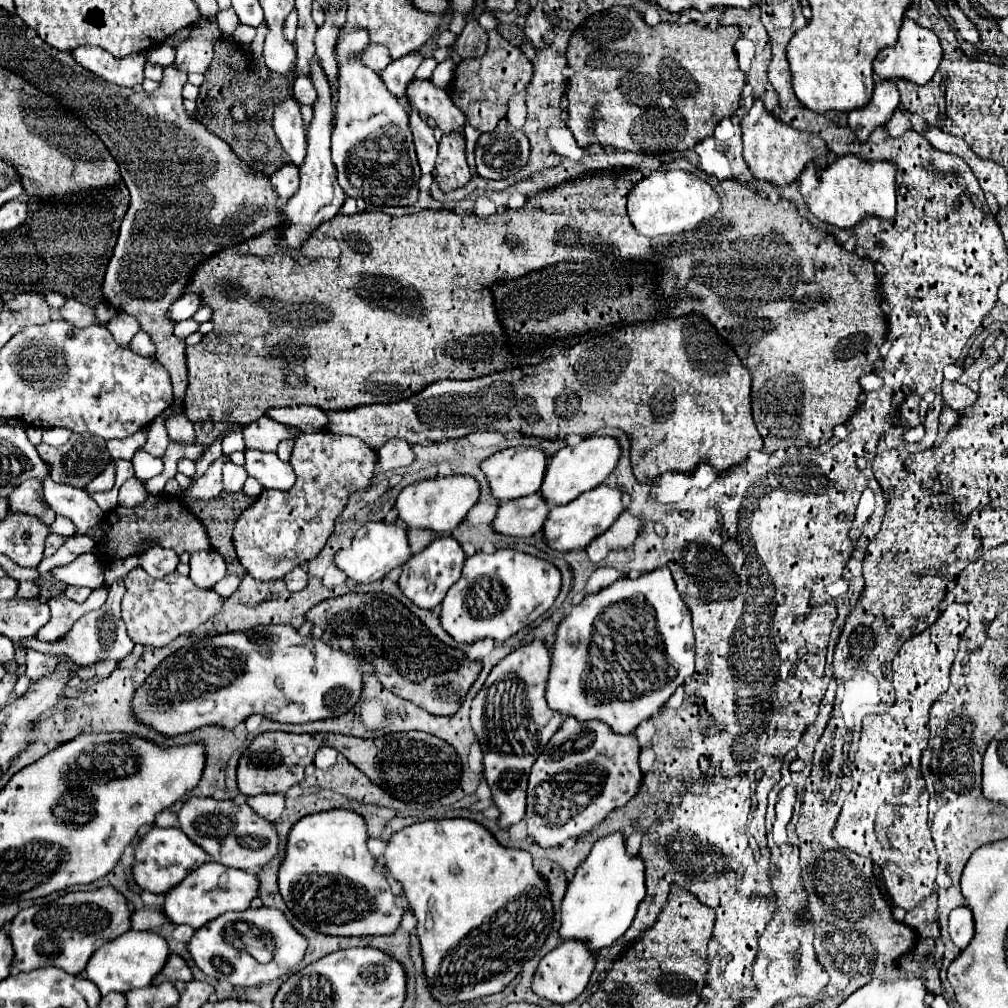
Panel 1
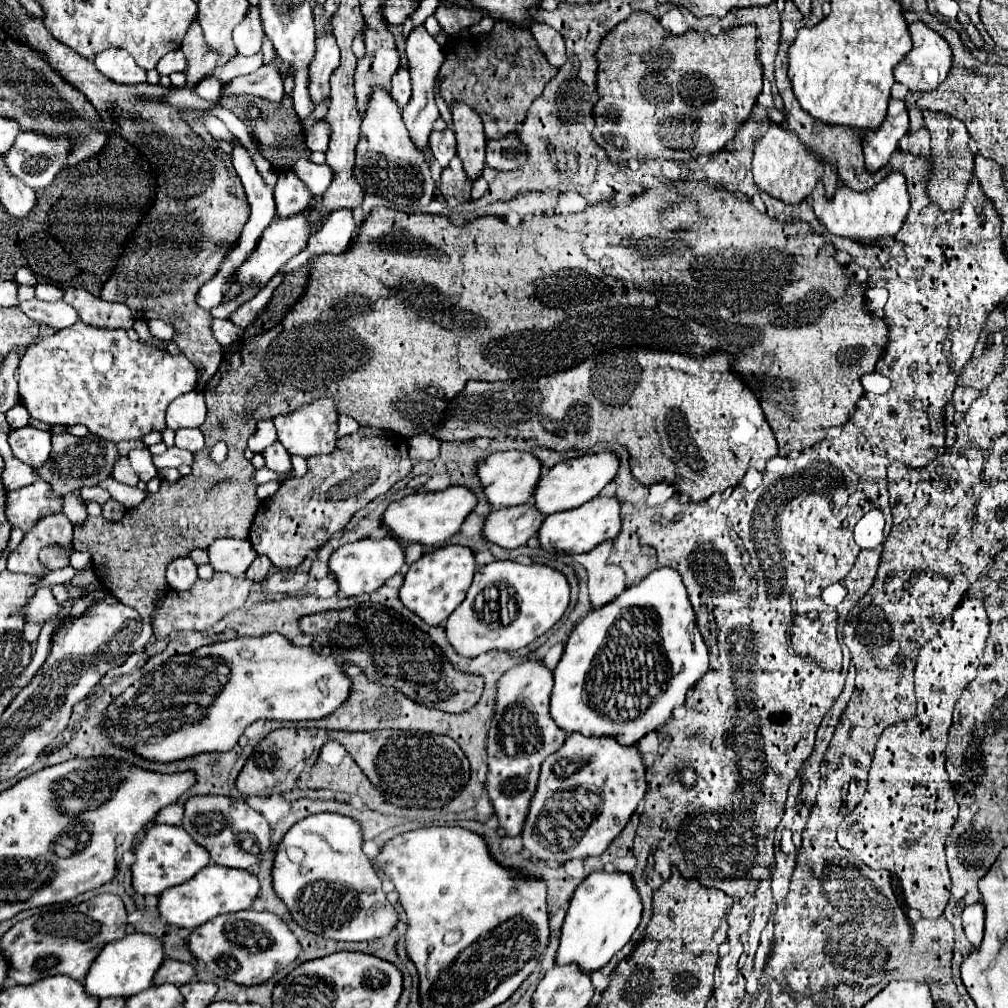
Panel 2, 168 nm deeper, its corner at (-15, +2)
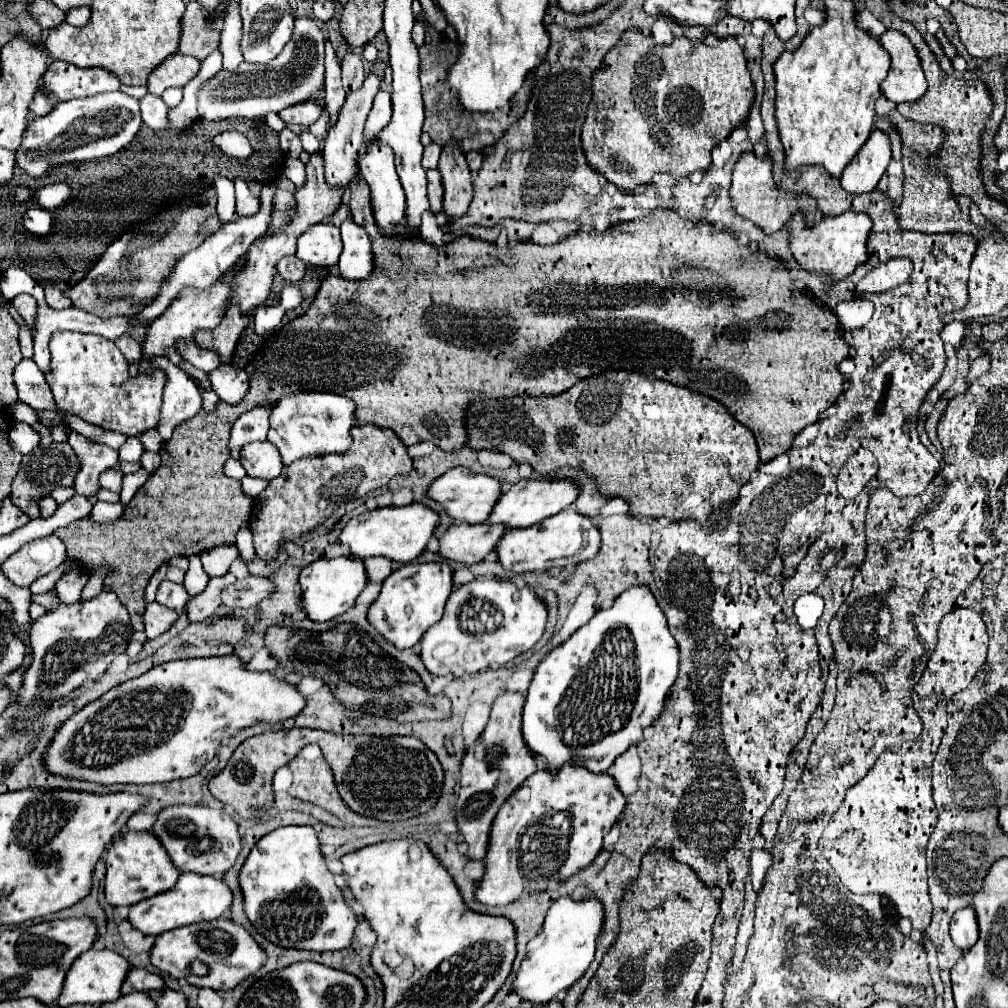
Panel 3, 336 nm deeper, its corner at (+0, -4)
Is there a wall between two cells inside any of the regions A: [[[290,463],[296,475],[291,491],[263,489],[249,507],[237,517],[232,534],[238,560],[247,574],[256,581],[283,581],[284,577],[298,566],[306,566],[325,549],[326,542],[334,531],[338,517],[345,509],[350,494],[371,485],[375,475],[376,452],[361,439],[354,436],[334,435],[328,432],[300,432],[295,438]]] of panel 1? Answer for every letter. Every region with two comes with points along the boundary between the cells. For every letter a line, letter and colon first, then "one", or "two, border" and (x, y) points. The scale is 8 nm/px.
A: one

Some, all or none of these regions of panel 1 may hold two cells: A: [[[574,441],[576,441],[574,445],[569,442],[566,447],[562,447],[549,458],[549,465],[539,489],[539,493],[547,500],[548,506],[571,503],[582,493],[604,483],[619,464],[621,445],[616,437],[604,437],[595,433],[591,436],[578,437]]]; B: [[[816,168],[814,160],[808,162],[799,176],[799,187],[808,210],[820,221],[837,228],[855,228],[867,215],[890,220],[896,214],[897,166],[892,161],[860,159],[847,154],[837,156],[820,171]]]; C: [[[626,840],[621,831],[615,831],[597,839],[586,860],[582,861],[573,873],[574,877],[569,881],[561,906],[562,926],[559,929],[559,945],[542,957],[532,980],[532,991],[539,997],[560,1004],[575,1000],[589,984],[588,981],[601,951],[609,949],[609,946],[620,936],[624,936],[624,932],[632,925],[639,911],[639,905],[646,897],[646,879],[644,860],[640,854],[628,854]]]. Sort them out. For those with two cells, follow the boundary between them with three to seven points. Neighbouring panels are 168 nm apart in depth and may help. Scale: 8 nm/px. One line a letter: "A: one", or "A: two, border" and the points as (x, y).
A: one
B: one
C: two, border (560, 940), (580, 938), (599, 953)

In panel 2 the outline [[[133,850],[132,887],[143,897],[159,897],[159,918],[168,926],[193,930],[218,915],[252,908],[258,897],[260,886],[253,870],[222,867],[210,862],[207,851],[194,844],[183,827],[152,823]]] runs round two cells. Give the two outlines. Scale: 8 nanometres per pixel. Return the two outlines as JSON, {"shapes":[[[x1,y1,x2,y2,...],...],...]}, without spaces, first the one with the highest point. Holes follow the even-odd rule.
{"shapes":[[[152,823,133,850,135,863,131,865,131,883,135,893,143,897,158,896,165,889,182,885,210,864,207,851,194,844,192,837,180,826]],[[210,862,191,880,165,889,158,895,159,918,167,922,168,926,193,930,218,915,252,908,259,889,259,881,253,870,222,867]]]}

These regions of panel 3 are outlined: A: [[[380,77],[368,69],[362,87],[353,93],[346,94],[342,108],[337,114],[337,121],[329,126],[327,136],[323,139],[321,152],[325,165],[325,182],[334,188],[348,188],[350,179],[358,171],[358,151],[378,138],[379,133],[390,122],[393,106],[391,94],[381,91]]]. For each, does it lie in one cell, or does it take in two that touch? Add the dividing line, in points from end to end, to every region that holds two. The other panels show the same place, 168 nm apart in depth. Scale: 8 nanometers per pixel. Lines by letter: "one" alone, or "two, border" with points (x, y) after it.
A: two, border (378, 89), (363, 126), (363, 141), (365, 143)

